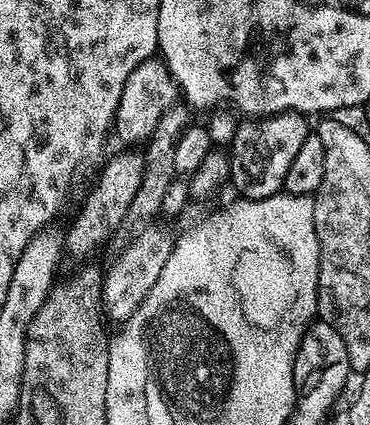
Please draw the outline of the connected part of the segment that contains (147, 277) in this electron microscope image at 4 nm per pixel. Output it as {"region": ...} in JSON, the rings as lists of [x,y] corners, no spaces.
{"region":[[[152,222],[141,230],[123,247],[122,252],[114,257],[111,269],[106,269],[103,277],[103,311],[116,322],[122,322],[141,306],[145,294],[153,290],[153,282],[161,278],[161,270],[165,270],[165,262],[169,262],[169,254],[173,250],[176,237],[171,236],[167,228],[162,228],[159,222]]]}

